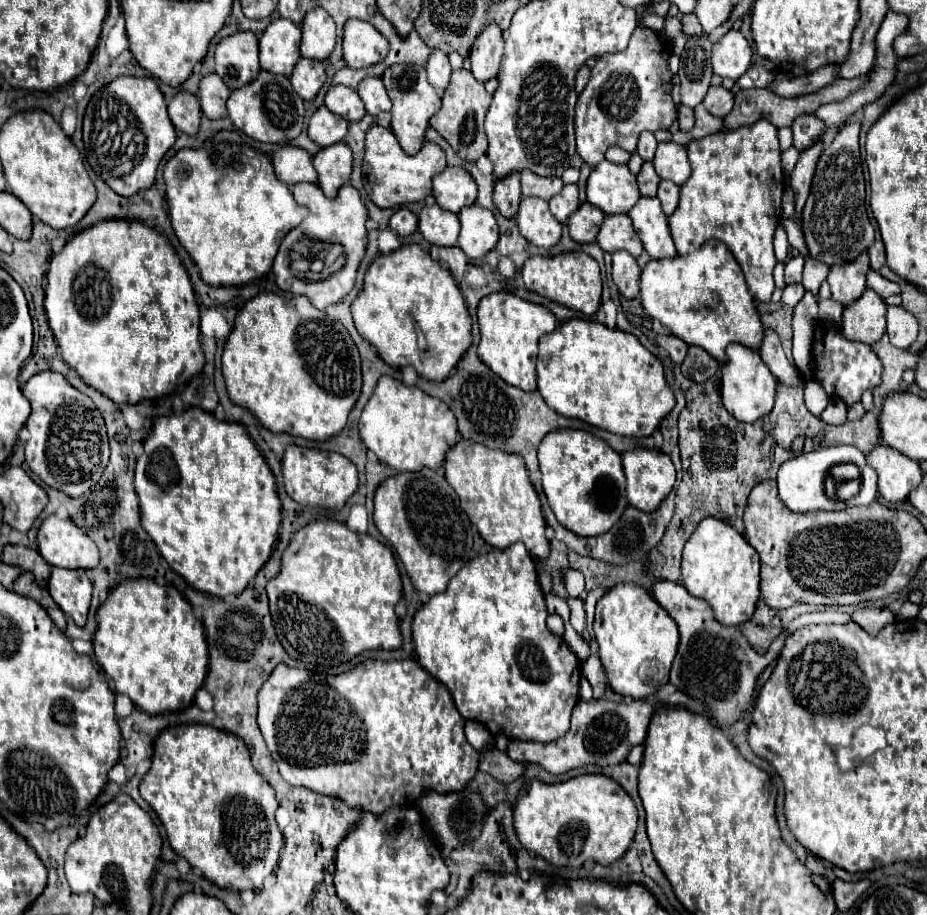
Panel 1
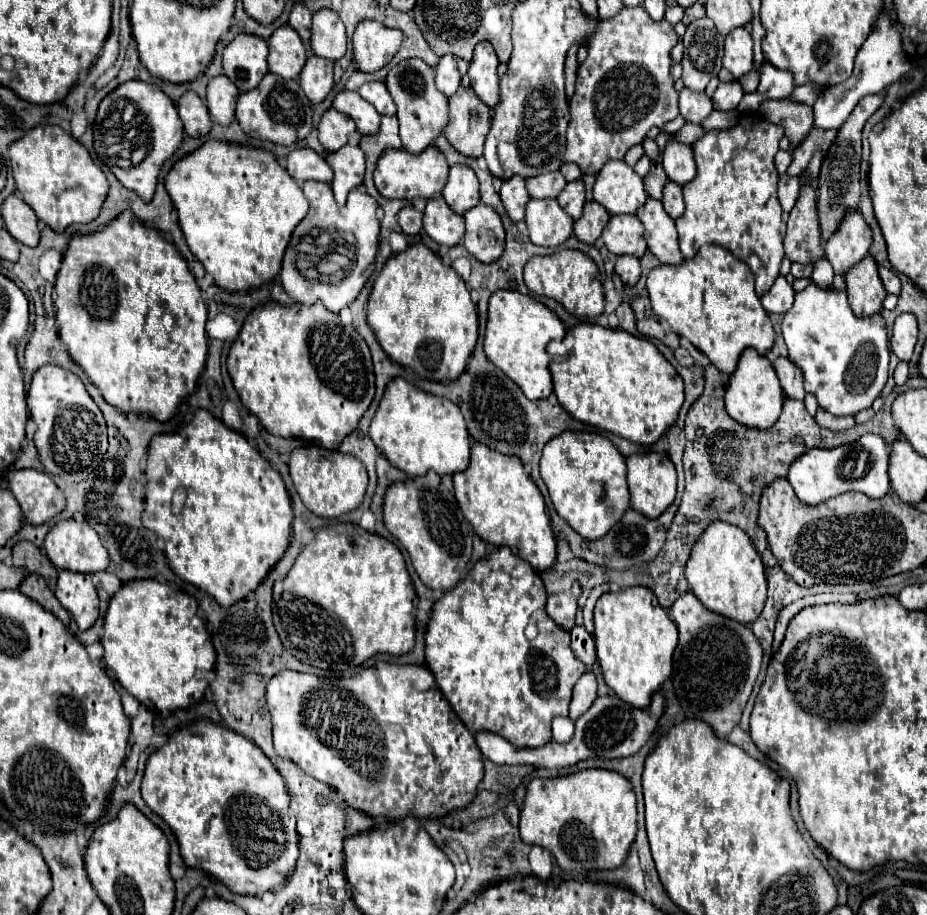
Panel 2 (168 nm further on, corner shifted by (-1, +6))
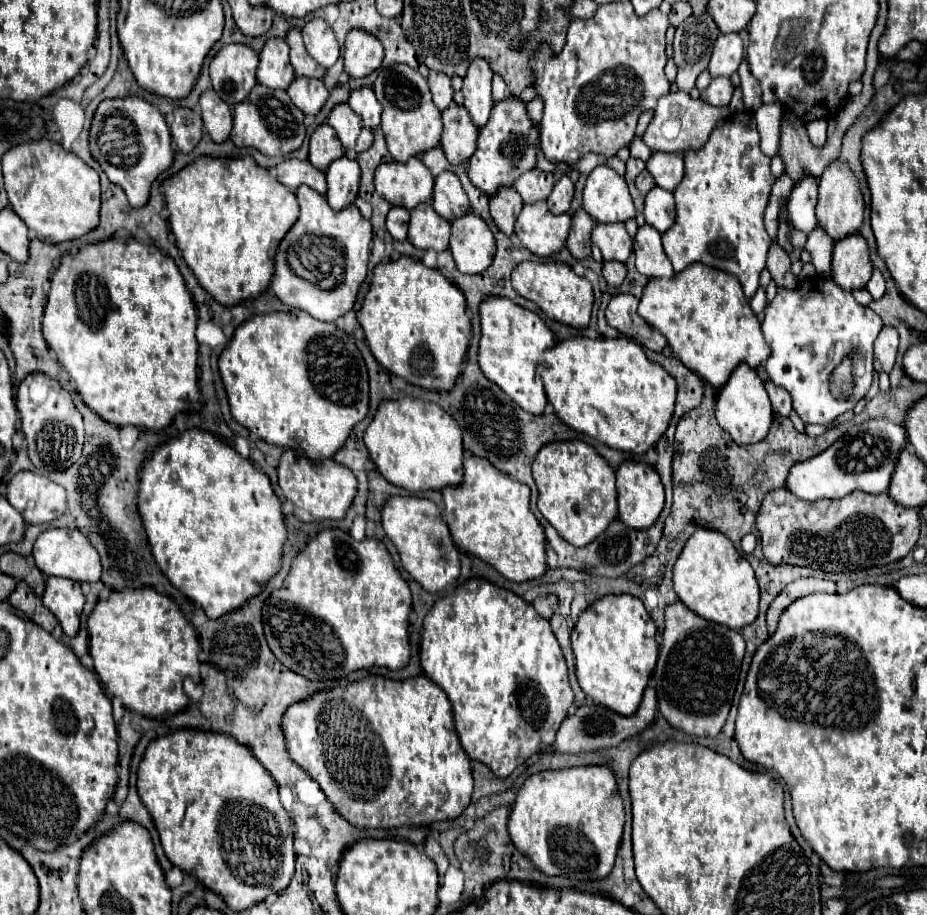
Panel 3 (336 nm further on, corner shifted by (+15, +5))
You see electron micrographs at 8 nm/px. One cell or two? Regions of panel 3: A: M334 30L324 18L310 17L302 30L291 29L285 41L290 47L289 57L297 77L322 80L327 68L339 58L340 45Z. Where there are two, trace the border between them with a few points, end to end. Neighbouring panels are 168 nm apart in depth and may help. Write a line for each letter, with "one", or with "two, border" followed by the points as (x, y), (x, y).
A: two, border (301, 30), (300, 34), (305, 51), (326, 68)

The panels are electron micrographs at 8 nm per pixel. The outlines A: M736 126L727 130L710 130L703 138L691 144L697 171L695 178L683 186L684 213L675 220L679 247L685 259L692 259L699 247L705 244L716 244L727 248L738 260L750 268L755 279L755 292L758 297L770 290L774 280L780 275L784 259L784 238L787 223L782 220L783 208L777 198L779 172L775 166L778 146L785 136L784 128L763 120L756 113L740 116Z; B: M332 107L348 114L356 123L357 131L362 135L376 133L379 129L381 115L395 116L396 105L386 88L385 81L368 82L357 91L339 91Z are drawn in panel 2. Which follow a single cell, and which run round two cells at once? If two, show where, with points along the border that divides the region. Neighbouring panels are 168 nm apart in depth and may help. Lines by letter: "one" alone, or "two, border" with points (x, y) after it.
A: one
B: two, border (356, 91), (369, 103), (381, 114)

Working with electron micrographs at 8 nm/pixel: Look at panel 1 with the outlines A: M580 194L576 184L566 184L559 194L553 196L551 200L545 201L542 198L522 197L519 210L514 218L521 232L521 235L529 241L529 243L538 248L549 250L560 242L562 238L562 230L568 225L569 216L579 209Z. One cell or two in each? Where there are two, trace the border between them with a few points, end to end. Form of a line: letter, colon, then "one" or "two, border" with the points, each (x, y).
A: two, border (548, 201), (550, 213), (565, 226)

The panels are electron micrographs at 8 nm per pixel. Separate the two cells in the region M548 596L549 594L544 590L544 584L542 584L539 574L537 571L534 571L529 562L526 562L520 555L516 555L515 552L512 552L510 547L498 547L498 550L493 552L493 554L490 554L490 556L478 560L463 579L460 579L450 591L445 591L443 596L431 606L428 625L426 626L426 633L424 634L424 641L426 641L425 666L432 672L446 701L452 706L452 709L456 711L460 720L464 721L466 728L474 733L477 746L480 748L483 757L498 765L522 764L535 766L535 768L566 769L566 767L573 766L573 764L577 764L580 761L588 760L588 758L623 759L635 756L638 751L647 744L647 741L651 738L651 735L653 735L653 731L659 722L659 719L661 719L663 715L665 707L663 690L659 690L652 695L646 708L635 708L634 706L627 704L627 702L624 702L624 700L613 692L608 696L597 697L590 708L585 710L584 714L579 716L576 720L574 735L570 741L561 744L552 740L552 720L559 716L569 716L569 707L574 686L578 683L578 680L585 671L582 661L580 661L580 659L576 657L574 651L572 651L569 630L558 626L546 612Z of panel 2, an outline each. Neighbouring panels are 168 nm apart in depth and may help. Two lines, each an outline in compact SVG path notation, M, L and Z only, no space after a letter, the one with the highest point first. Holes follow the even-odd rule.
M503 546L498 547L498 550L490 554L490 556L478 560L463 579L460 579L450 591L445 591L443 596L431 606L428 625L424 634L424 641L426 641L425 666L430 669L446 701L456 711L460 720L464 721L464 725L470 732L475 733L478 730L490 731L499 734L514 746L536 748L551 742L552 720L554 718L569 716L574 686L585 671L582 661L572 651L569 630L558 626L546 612L548 596L549 594L544 590L544 584L542 584L539 574L534 571L532 565L523 560L520 555L512 552L510 547Z
M663 690L652 695L646 708L635 708L624 702L616 693L611 692L608 696L597 697L590 708L578 717L574 735L570 741L564 744L551 740L542 747L521 748L512 745L494 732L478 730L474 736L483 757L498 765L522 764L535 766L535 768L566 769L566 767L588 760L588 758L623 759L635 756L653 735L653 731L663 715L664 707Z

